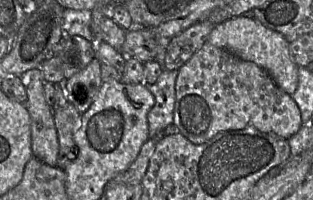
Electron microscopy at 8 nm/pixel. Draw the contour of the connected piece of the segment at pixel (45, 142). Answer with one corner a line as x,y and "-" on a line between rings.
41,67
31,69
21,75
26,86
27,108
31,118
32,154
45,164
57,167
59,142
54,122
54,112
44,95
45,80

